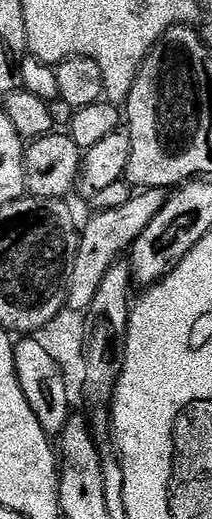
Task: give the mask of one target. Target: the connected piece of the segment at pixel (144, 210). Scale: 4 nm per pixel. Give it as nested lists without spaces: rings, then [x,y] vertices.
[[[143,189],[131,195],[124,207],[95,212],[95,217],[83,229],[81,226],[64,290],[66,305],[69,308],[74,308],[78,315],[85,314],[86,308],[92,303],[92,295],[96,295],[96,287],[100,287],[100,279],[104,277],[108,267],[119,260],[119,257],[133,246],[136,239],[140,239],[141,232],[164,207],[167,196],[165,189]]]

